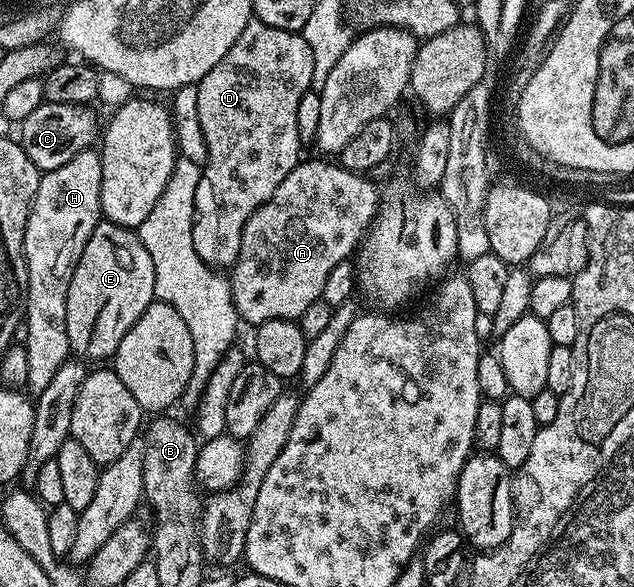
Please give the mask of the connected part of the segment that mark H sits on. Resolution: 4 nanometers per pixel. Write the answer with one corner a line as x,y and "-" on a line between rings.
92,146
75,154
64,166
41,175
38,194
32,203
24,231
24,257
28,271
24,322
30,328
30,334
23,347
29,393
38,394
46,390
58,366
70,358
66,338
66,294
70,290
70,278
74,278
78,258
82,258
82,250
86,250
90,234
102,220
101,186
102,162
99,151

